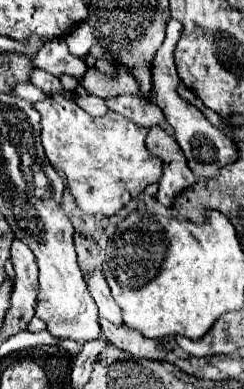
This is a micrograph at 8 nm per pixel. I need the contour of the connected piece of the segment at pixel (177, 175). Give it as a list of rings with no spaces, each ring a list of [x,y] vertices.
[[[159,125],[149,127],[145,145],[151,155],[159,157],[163,161],[163,175],[159,181],[159,191],[157,191],[157,201],[169,207],[173,203],[173,197],[193,185],[197,179],[189,171],[185,155],[181,153],[181,147],[177,141]]]

